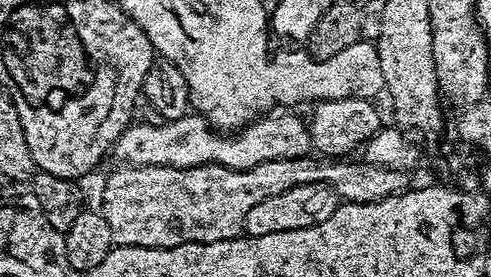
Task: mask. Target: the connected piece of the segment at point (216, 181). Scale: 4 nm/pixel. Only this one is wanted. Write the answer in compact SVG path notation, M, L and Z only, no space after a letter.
M316 155L294 159L274 159L249 169L221 165L198 165L180 169L170 165L129 165L116 169L104 185L102 212L110 223L116 245L138 247L178 247L182 243L218 243L244 233L244 220L262 199L282 195L295 185L331 185L337 198L345 202L374 203L409 188L408 173L383 169L379 165L350 165L346 159L321 159Z

